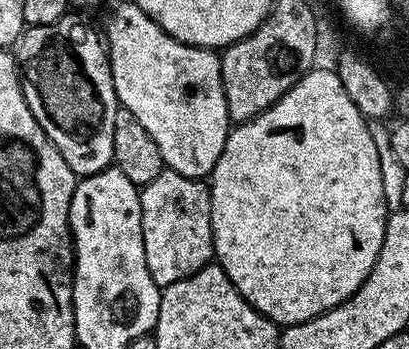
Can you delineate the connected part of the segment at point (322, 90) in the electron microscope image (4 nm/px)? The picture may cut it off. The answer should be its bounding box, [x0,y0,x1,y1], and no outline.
[210,69,388,327]

